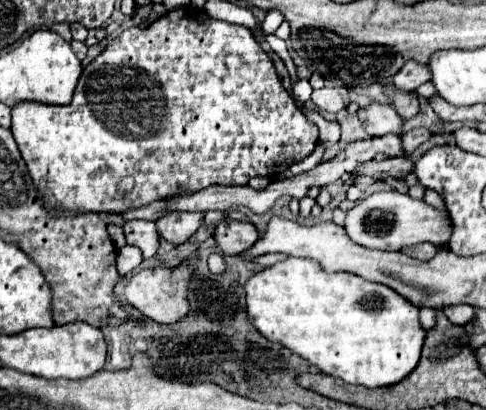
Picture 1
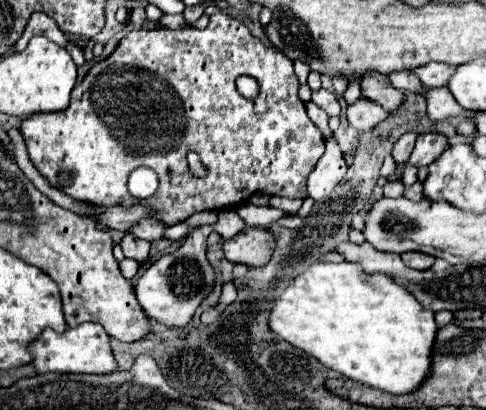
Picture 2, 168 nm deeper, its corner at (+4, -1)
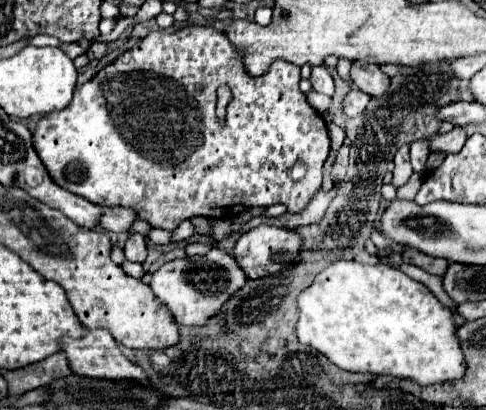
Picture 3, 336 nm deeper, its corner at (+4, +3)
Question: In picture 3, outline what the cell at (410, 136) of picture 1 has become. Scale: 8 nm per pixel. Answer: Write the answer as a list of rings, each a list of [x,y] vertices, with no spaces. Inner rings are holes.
[[[402,146],[402,148],[396,152],[396,156],[394,156],[396,168],[394,168],[392,184],[394,184],[396,188],[404,186],[404,184],[408,182],[408,178],[412,176],[412,166],[410,166],[410,158],[408,158],[408,148],[410,148],[410,146]]]

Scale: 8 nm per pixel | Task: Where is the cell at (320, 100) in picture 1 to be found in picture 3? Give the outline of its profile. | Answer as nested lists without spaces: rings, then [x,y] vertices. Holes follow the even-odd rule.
[[[310,90],[310,92],[306,94],[306,102],[308,102],[308,104],[310,104],[310,106],[316,110],[316,112],[320,112],[320,114],[322,114],[322,112],[326,112],[326,110],[330,108],[332,98],[330,98],[330,96],[326,98],[326,96],[318,94],[316,90]]]

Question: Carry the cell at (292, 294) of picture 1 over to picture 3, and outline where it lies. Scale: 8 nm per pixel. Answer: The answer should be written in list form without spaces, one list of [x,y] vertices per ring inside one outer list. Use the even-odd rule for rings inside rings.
[[[340,260],[324,268],[314,284],[298,296],[300,320],[298,340],[322,352],[332,364],[350,372],[370,372],[378,376],[398,376],[430,386],[446,380],[460,380],[466,374],[466,360],[456,334],[454,312],[440,304],[436,296],[420,282],[386,264],[358,264]]]

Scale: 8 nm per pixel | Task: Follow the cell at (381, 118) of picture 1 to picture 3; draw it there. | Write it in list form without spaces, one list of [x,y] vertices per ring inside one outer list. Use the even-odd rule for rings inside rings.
[[[350,90],[346,94],[344,102],[342,102],[342,114],[346,118],[354,118],[354,116],[362,114],[364,108],[366,108],[366,104],[368,104],[368,100],[370,100],[370,96],[364,94],[362,90]]]

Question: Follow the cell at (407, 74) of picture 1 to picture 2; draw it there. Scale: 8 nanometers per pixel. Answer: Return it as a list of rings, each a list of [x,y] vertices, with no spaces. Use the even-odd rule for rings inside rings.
[[[424,64],[420,68],[414,68],[414,74],[420,78],[420,82],[428,88],[440,88],[446,86],[450,76],[454,74],[454,66],[448,64]]]

